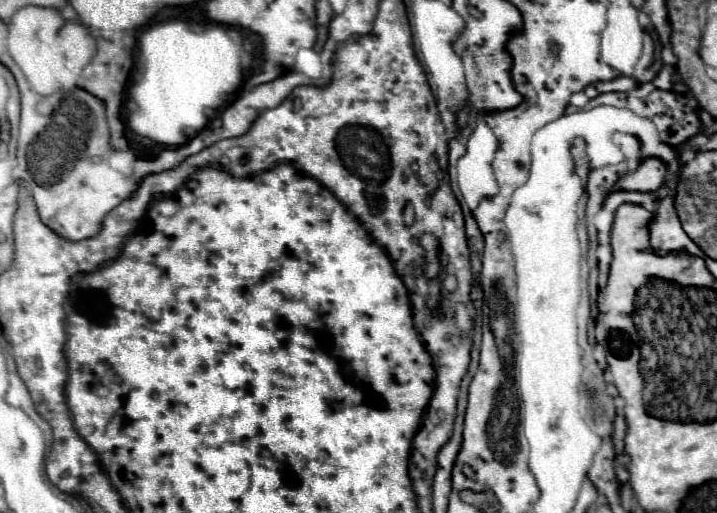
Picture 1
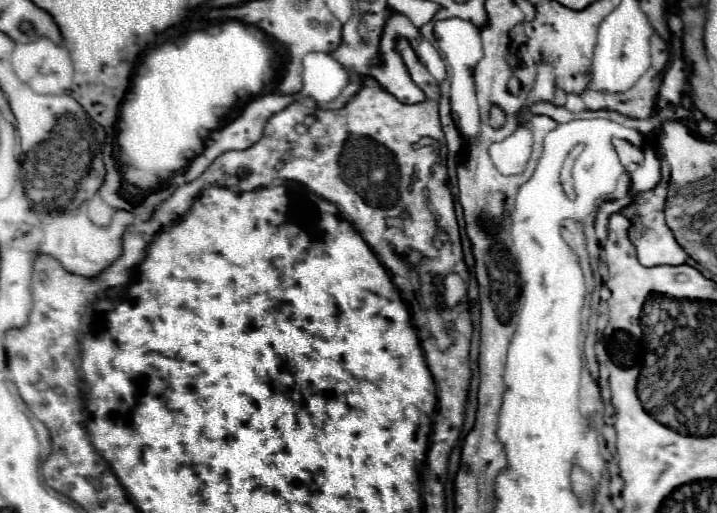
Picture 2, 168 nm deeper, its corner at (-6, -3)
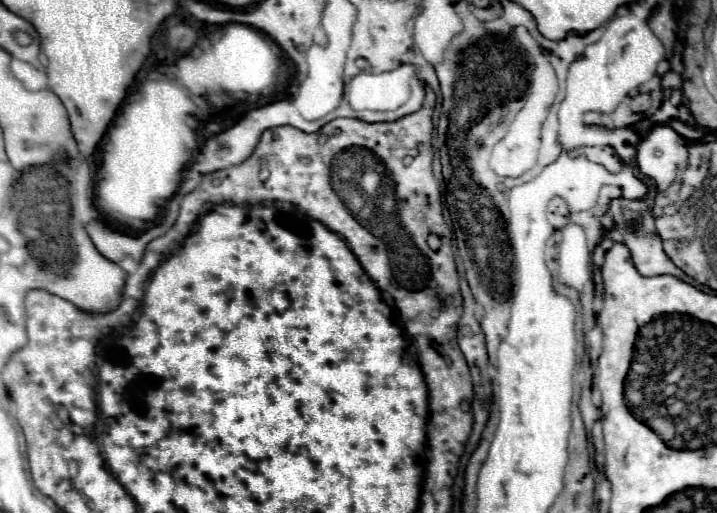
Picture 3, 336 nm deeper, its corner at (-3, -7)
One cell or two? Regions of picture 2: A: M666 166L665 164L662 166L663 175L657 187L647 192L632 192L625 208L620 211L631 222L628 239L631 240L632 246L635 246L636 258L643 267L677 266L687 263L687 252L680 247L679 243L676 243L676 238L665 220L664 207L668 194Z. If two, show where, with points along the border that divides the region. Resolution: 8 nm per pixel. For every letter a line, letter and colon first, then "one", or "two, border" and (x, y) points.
A: one

